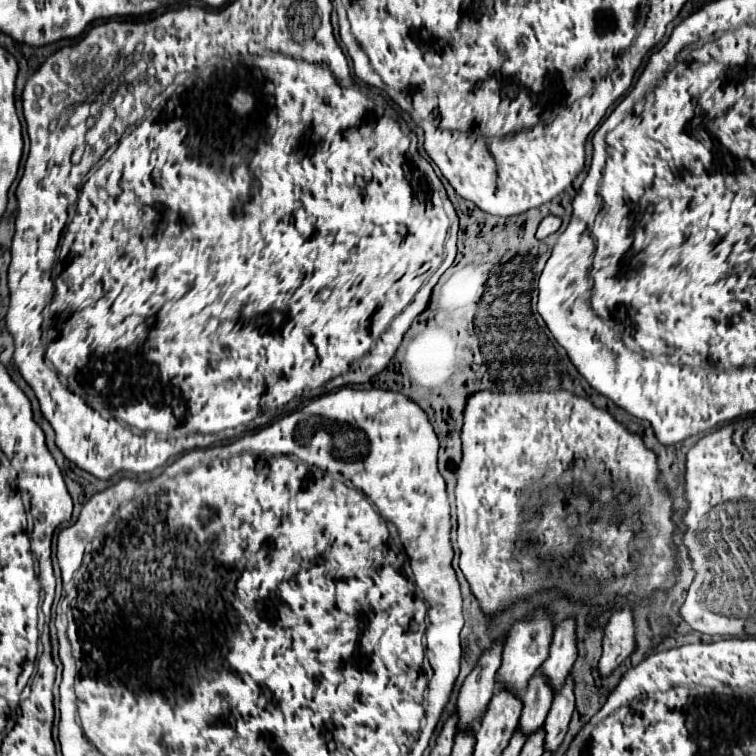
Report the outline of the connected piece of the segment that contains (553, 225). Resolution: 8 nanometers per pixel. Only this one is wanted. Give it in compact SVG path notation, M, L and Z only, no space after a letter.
M550 214L550 216L546 216L546 218L540 222L540 226L538 226L538 232L536 232L536 238L538 238L538 240L544 240L546 236L554 234L558 228L560 228L560 218Z

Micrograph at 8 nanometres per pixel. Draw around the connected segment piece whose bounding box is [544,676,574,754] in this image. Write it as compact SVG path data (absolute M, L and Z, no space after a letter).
M568 676L566 688L562 688L562 692L558 696L554 696L552 708L550 708L548 718L544 722L544 750L550 754L554 754L558 750L558 746L562 744L562 740L566 736L568 722L570 722L570 716L574 712L572 688L574 688L572 676Z

